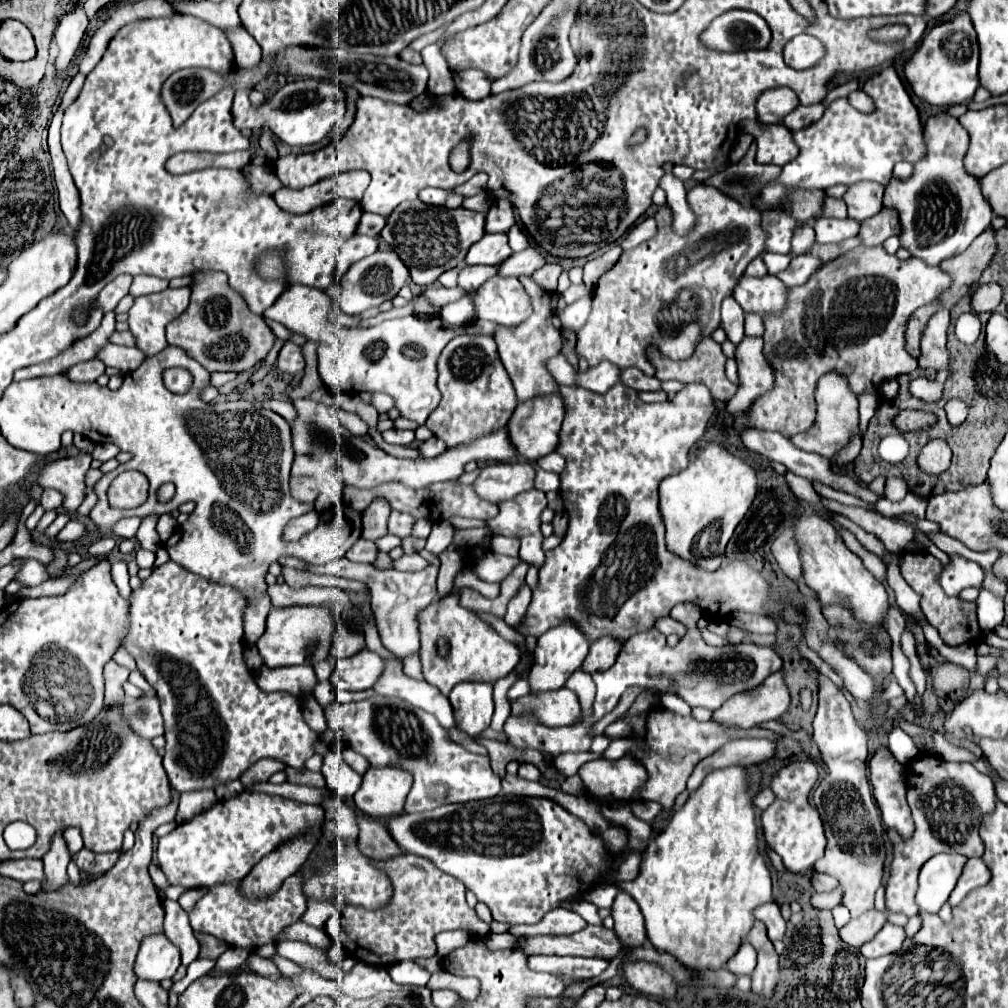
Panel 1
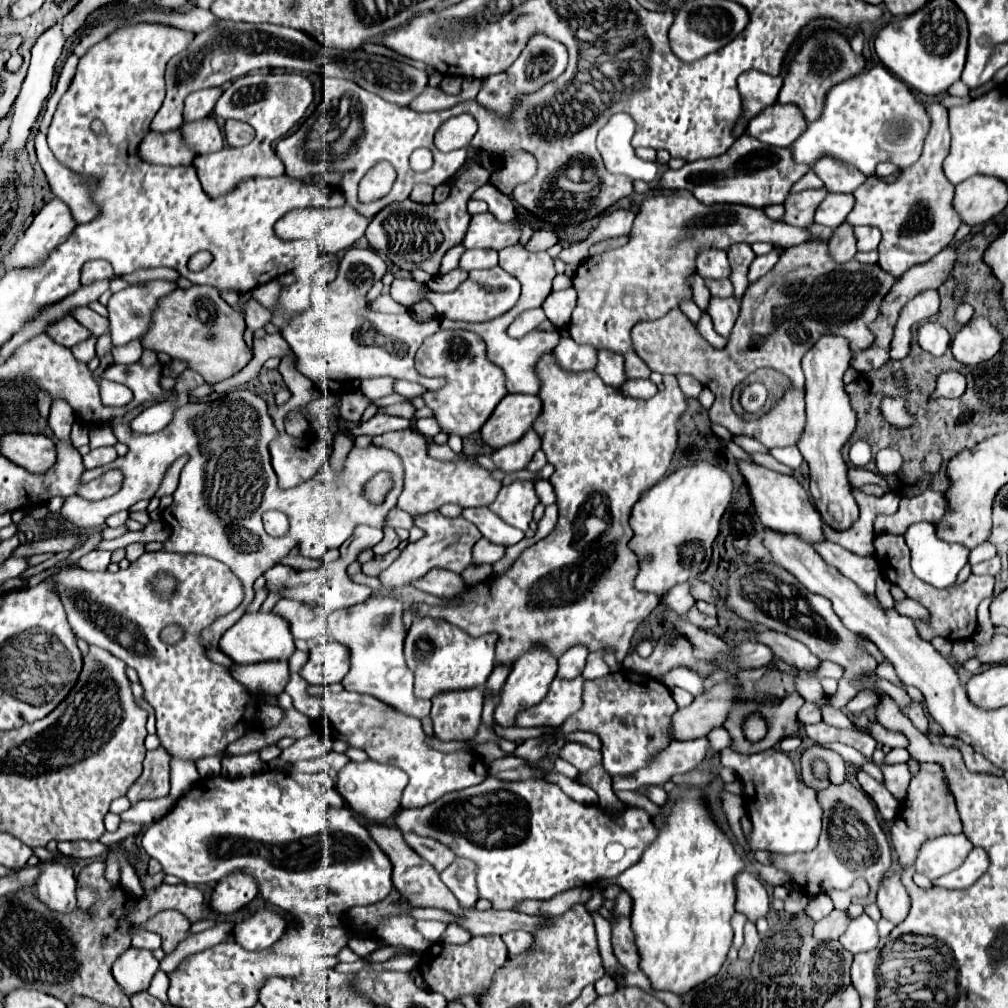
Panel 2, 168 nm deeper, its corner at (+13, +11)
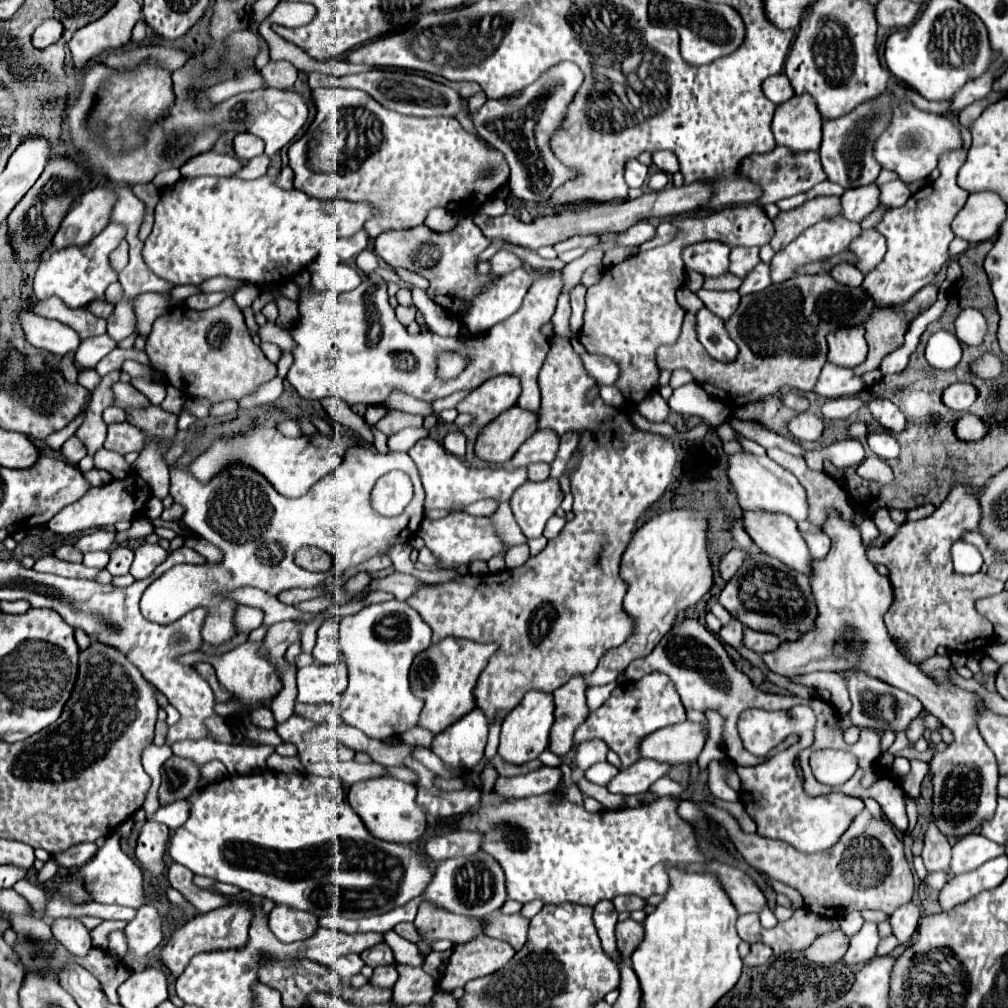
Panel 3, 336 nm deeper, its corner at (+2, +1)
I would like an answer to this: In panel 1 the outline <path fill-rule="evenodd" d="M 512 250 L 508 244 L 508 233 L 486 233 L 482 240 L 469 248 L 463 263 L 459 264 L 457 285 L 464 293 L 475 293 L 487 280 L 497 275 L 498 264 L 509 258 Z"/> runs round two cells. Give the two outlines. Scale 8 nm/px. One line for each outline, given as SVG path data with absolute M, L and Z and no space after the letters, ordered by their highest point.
M486 233L482 240L469 248L463 263L468 265L489 265L498 267L512 250L508 244L508 233Z
M459 264L457 285L464 293L475 293L487 280L497 275L497 267L489 265Z

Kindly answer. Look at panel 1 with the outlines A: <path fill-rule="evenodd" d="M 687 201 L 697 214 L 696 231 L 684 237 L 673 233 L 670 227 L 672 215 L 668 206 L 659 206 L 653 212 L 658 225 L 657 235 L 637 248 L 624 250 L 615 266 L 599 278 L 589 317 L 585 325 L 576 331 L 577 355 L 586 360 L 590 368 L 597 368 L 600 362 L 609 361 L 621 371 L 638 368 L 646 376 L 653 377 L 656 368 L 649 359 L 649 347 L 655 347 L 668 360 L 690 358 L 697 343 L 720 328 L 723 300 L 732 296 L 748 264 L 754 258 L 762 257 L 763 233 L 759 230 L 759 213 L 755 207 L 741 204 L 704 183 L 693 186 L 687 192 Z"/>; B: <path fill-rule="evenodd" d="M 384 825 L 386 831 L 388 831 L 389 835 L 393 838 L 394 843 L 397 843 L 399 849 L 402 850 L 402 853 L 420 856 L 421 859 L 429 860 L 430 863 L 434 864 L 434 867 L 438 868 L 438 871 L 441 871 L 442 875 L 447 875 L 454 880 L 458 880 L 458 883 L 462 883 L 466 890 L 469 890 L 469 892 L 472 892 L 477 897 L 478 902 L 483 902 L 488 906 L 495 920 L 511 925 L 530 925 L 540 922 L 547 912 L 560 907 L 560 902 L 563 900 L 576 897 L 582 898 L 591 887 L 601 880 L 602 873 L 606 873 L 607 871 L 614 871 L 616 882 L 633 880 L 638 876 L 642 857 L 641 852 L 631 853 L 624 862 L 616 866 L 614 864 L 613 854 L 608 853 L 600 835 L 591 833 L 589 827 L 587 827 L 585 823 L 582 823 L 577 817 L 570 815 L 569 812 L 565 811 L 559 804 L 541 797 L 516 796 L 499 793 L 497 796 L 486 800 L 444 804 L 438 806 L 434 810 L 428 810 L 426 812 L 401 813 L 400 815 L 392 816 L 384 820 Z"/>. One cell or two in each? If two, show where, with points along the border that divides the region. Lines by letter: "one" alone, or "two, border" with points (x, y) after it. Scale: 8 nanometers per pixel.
A: one
B: one

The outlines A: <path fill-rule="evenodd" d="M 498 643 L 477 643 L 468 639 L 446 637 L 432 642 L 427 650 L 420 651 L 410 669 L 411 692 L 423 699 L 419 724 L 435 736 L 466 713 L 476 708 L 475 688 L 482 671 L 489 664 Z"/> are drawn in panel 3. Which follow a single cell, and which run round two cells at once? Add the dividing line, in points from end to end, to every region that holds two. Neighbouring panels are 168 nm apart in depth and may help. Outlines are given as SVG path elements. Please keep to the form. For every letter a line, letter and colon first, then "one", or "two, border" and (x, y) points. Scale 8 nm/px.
A: one

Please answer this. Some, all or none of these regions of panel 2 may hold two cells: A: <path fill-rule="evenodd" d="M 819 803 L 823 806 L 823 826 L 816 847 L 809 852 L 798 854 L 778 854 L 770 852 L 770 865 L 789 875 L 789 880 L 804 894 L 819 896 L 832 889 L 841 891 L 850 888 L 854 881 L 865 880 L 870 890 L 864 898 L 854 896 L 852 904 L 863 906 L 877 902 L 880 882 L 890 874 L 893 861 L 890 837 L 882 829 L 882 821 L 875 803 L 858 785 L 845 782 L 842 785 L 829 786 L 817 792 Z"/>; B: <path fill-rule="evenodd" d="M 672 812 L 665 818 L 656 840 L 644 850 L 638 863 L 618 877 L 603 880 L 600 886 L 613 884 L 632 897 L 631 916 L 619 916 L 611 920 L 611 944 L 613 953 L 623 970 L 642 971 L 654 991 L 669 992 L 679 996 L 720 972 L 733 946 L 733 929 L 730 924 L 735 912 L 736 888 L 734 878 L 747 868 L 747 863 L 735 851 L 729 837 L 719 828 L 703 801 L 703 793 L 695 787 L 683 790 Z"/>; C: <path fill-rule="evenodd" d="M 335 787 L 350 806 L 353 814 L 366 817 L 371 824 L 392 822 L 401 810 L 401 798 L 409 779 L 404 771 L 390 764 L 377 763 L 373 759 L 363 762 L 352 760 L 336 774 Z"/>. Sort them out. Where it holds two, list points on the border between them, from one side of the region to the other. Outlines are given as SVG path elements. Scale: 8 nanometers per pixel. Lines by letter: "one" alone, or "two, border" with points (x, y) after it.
A: one
B: two, border (631, 916), (630, 928), (637, 951), (639, 970)
C: one

